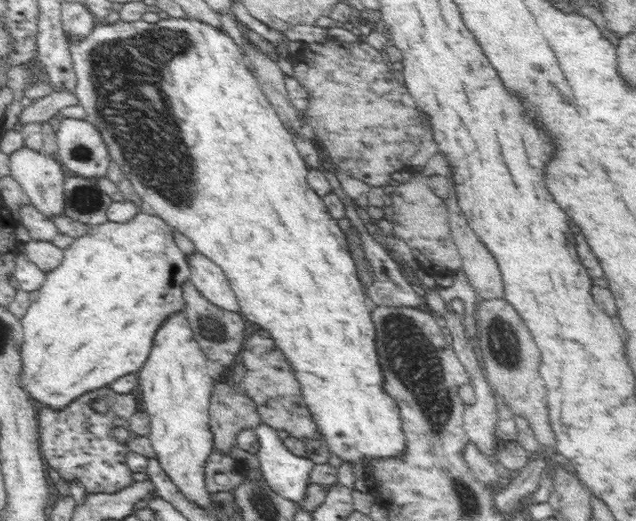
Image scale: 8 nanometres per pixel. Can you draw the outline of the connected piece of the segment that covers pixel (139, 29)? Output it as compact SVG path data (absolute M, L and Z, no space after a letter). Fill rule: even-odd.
M189 17L188 19L160 20L155 25L142 20L135 22L119 20L111 25L103 25L97 21L89 37L77 39L77 41L67 41L72 54L73 70L77 75L74 93L82 109L86 111L85 119L101 132L111 159L119 165L122 173L132 184L135 193L139 195L150 212L163 218L171 229L174 228L179 233L183 233L187 239L193 242L196 251L222 269L230 281L241 308L240 313L245 320L253 325L259 325L260 329L271 335L270 338L275 342L276 347L282 350L284 359L294 369L294 376L300 385L300 395L302 395L304 404L311 413L311 419L320 430L322 440L328 446L331 455L336 455L353 467L353 473L357 479L354 490L369 493L376 487L376 480L371 476L371 468L367 465L375 459L402 457L405 455L405 447L407 447L407 440L403 437L403 427L399 421L399 417L401 417L399 407L393 401L393 397L383 391L383 369L379 365L377 347L375 347L375 324L371 319L371 305L365 287L359 281L353 257L347 248L345 232L339 228L337 220L327 209L322 197L307 183L306 177L309 171L307 164L299 155L299 151L293 143L292 134L283 126L281 119L275 113L275 108L266 99L254 73L248 67L249 63L244 57L242 49L225 31L215 30L215 28ZM105 89L107 89L107 117L105 117L105 107L103 107Z

